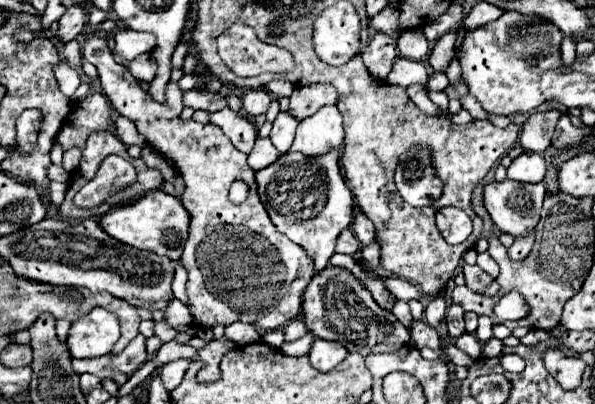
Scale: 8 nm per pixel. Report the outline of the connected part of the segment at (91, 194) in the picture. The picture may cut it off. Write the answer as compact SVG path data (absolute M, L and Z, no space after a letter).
M108 156L102 162L102 166L98 168L98 174L94 176L94 180L88 182L74 196L74 204L80 208L98 206L100 202L104 202L114 192L132 184L134 178L136 178L136 172L134 172L134 166L130 162L126 162L120 156Z

